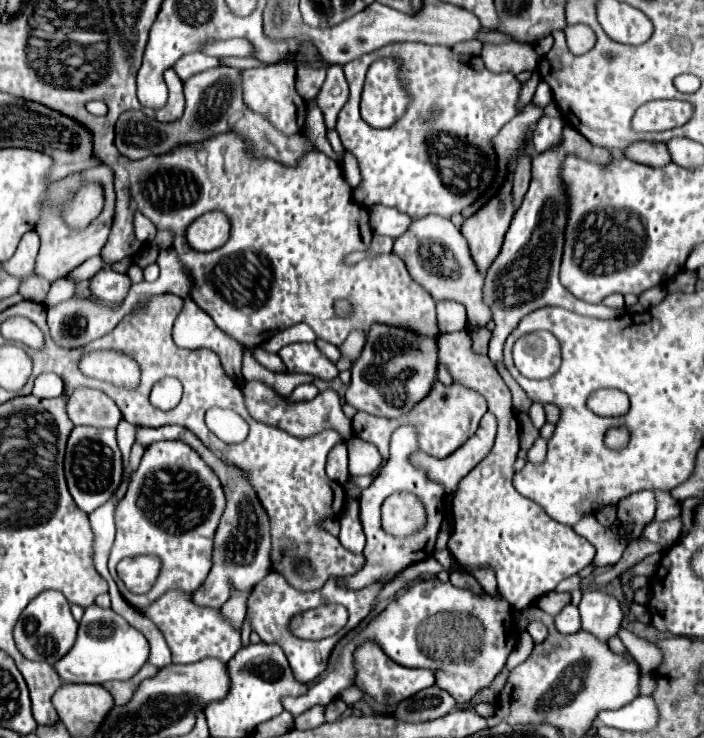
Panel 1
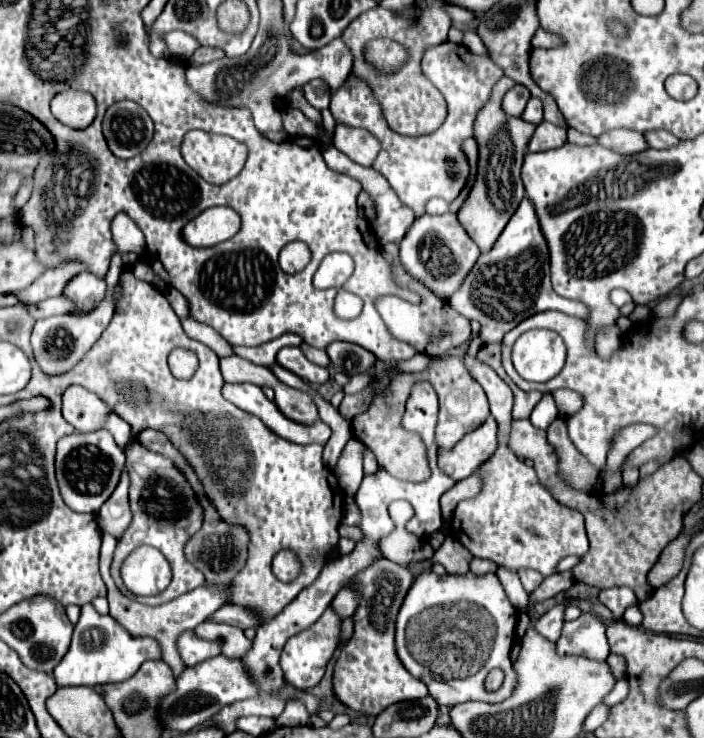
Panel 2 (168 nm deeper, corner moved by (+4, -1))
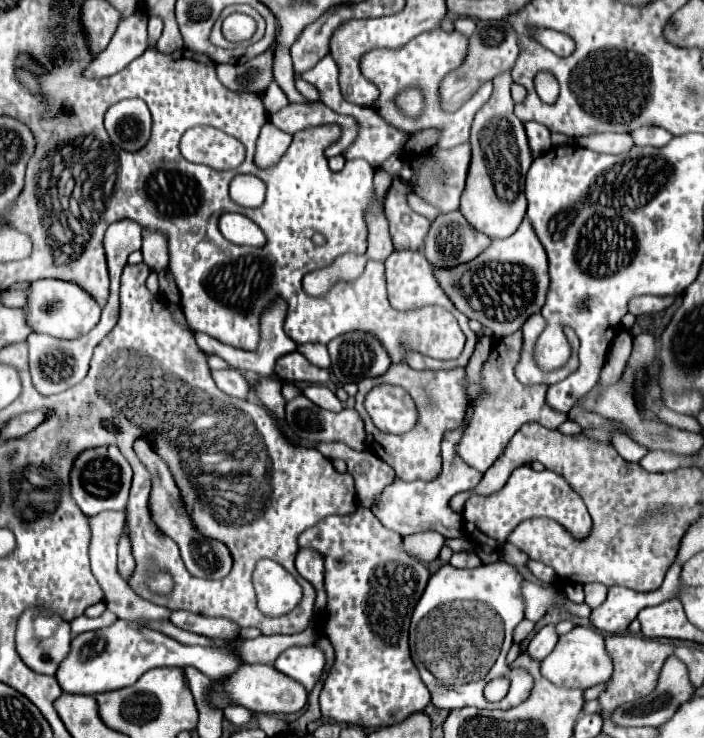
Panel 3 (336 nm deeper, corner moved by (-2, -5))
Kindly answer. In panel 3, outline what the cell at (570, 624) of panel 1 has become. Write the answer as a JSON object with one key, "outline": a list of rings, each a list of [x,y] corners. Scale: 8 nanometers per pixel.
{"outline":[[[546,625],[546,627],[542,627],[542,629],[534,635],[534,639],[530,641],[530,645],[528,645],[526,651],[528,651],[530,657],[534,657],[536,661],[542,661],[542,659],[554,649],[556,641],[558,641],[558,635],[556,635],[554,625]]]}

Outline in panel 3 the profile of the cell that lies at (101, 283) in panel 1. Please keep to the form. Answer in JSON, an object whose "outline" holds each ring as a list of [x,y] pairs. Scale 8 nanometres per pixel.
{"outline":[[[38,279],[32,281],[26,295],[26,305],[22,307],[26,313],[26,321],[30,321],[30,329],[34,333],[46,333],[58,339],[74,339],[86,335],[100,321],[98,303],[78,285],[58,279]]]}

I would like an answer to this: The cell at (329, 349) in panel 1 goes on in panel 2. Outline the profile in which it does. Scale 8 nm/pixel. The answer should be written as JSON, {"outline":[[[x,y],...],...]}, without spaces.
{"outline":[[[302,343],[302,345],[300,345],[300,349],[304,351],[304,355],[306,355],[312,363],[322,365],[322,367],[328,367],[328,365],[330,365],[330,357],[326,355],[326,351],[324,351],[324,349],[316,349],[316,347],[306,345],[306,343]]]}

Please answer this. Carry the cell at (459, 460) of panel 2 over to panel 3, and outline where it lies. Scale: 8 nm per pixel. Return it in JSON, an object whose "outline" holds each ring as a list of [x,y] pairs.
{"outline":[[[522,331],[512,333],[504,339],[500,339],[500,343],[496,343],[492,359],[486,363],[484,373],[482,373],[484,381],[486,381],[484,383],[486,397],[482,397],[482,401],[478,401],[474,417],[458,445],[458,455],[468,465],[472,465],[474,469],[478,469],[482,473],[494,465],[498,455],[508,445],[510,437],[524,423],[536,421],[548,429],[558,429],[558,425],[564,423],[564,413],[558,413],[556,409],[550,409],[550,405],[546,405],[548,385],[522,385],[514,377],[514,365],[518,365],[520,353],[522,353]]]}

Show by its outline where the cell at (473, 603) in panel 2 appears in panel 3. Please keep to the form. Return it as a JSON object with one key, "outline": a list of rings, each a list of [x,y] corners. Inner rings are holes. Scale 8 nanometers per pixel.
{"outline":[[[506,561],[476,569],[458,569],[446,563],[430,577],[412,615],[410,645],[420,677],[438,709],[468,705],[478,709],[510,709],[530,695],[532,677],[528,673],[512,673],[506,665],[512,631],[524,619],[522,581],[526,581],[524,575]],[[496,677],[510,681],[510,693],[498,703],[488,703],[484,687]]]}

